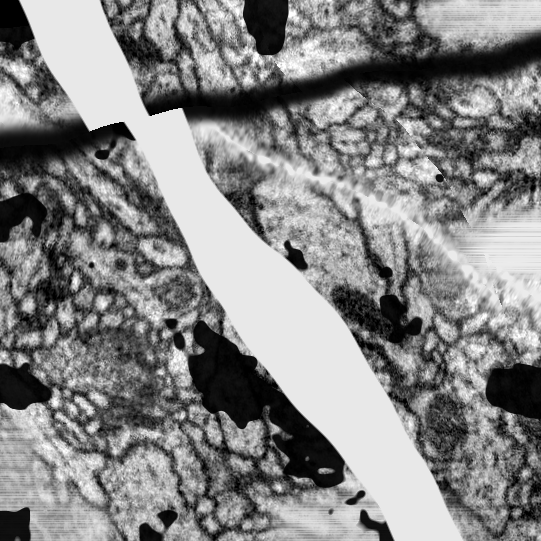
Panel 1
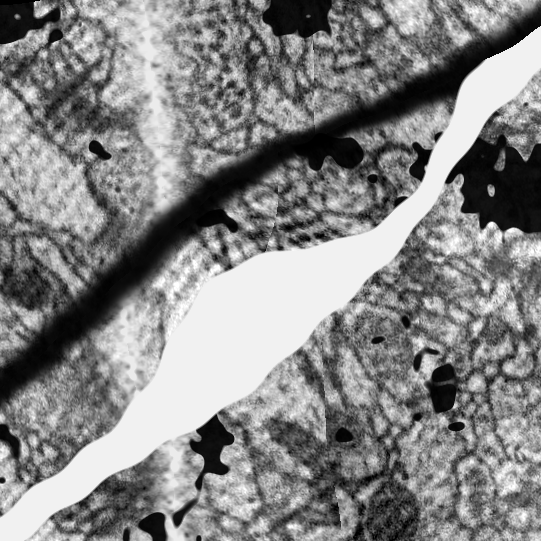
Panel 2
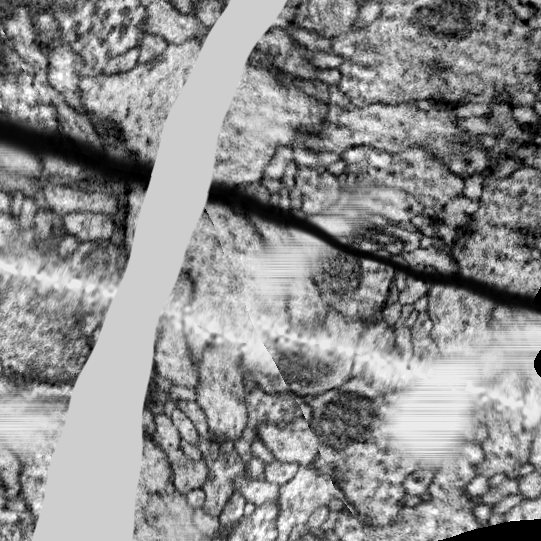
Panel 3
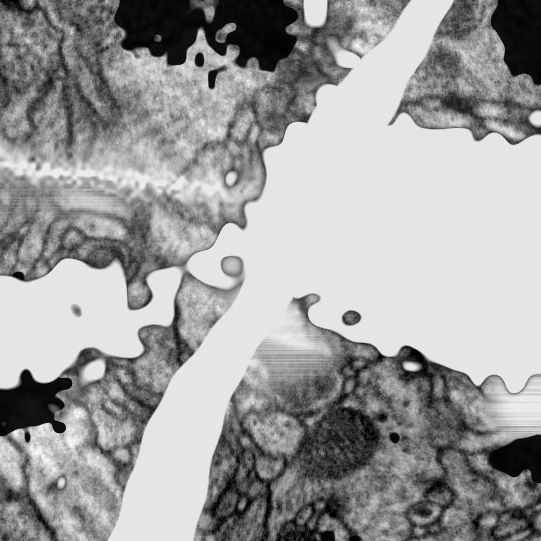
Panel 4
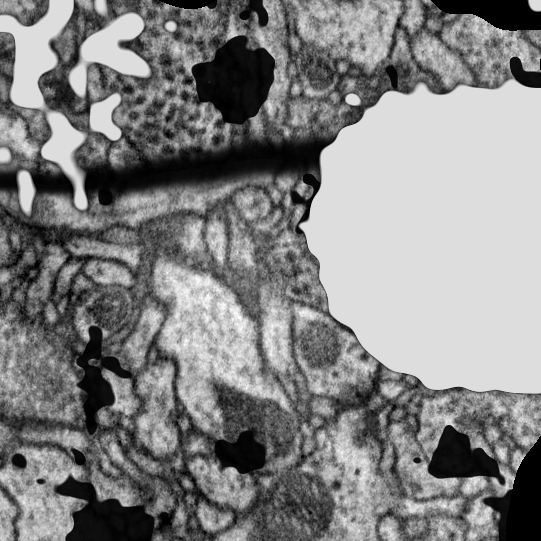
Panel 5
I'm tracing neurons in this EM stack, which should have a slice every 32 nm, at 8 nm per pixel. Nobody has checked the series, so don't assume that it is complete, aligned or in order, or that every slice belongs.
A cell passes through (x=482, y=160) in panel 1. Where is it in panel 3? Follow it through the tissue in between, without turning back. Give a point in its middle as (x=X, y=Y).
(x=441, y=260)

